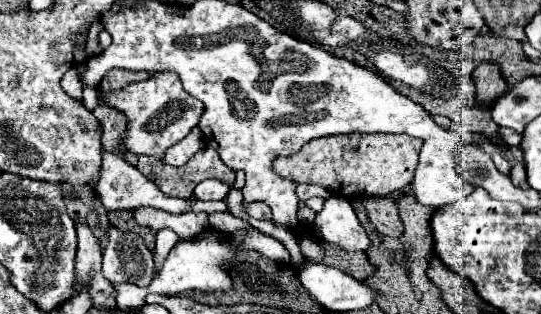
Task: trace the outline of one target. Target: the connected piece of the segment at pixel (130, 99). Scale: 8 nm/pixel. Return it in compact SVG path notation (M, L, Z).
M158 72L150 80L126 86L122 92L106 94L104 100L110 106L122 110L130 120L128 136L124 140L126 150L128 150L126 160L130 164L136 162L134 156L138 156L138 154L164 158L166 148L174 146L184 136L188 136L188 132L198 124L198 120L200 120L200 116L204 112L204 104L200 104L196 98L192 98L182 88L178 76L172 74L172 72Z

